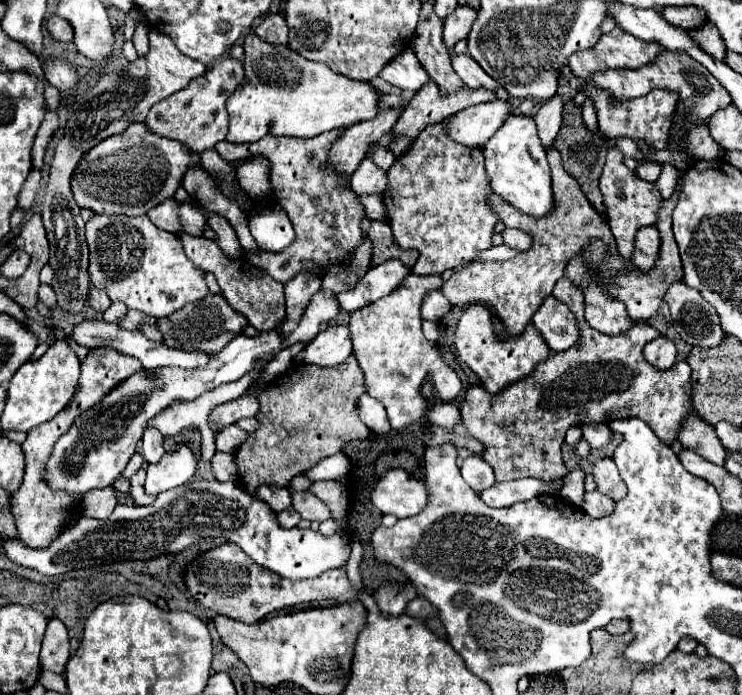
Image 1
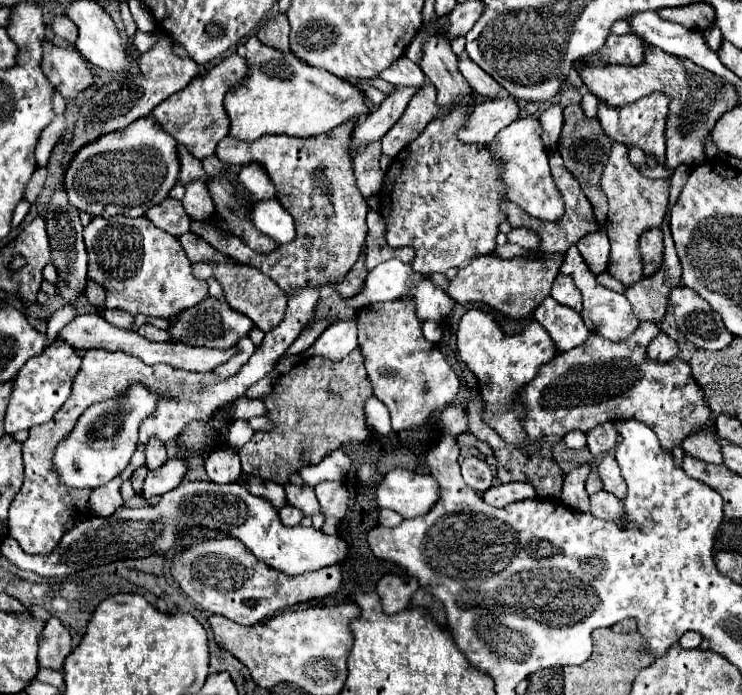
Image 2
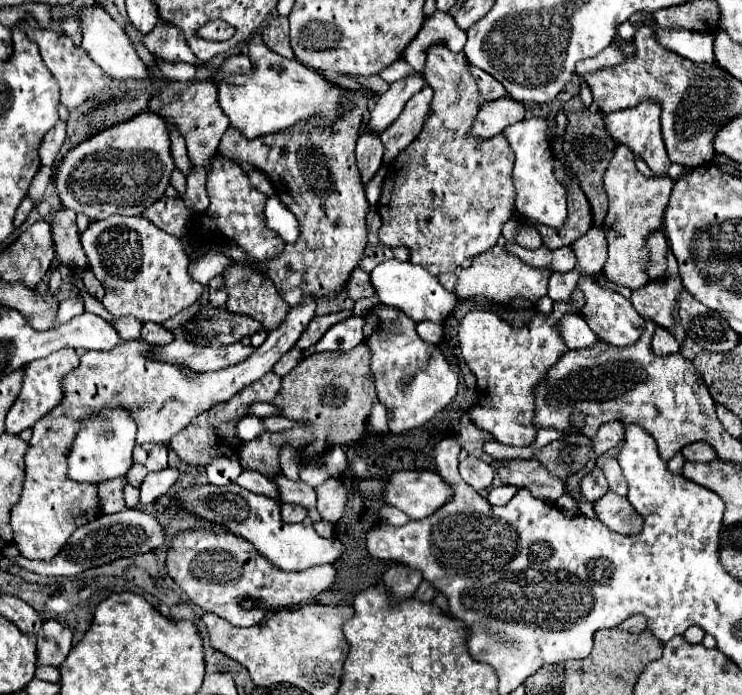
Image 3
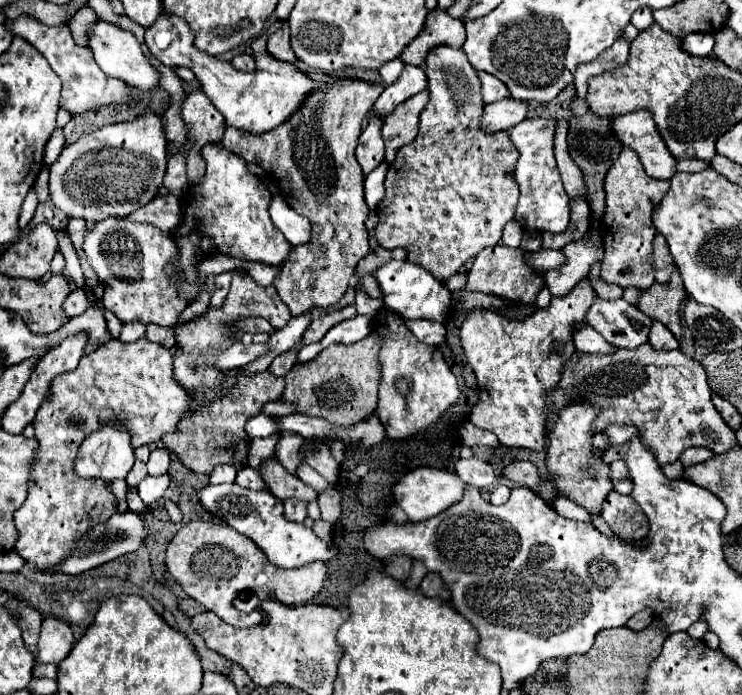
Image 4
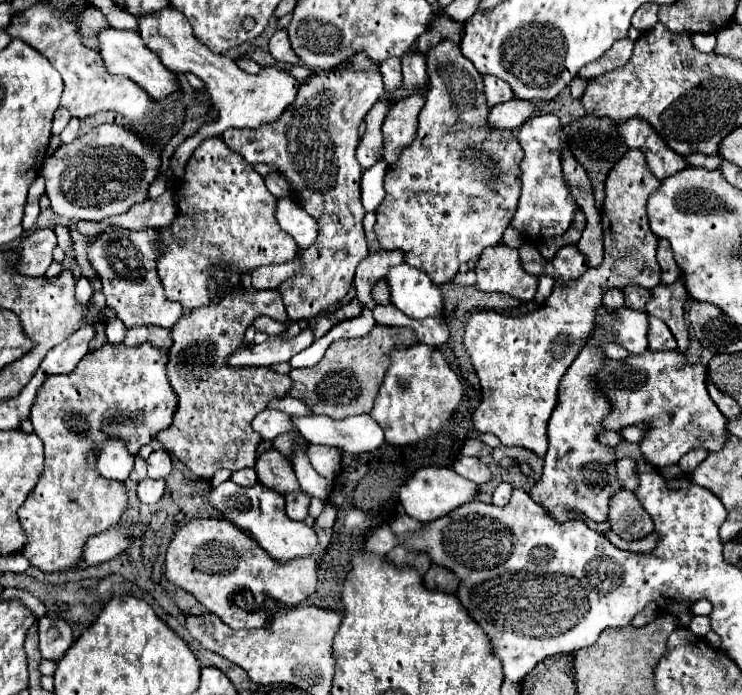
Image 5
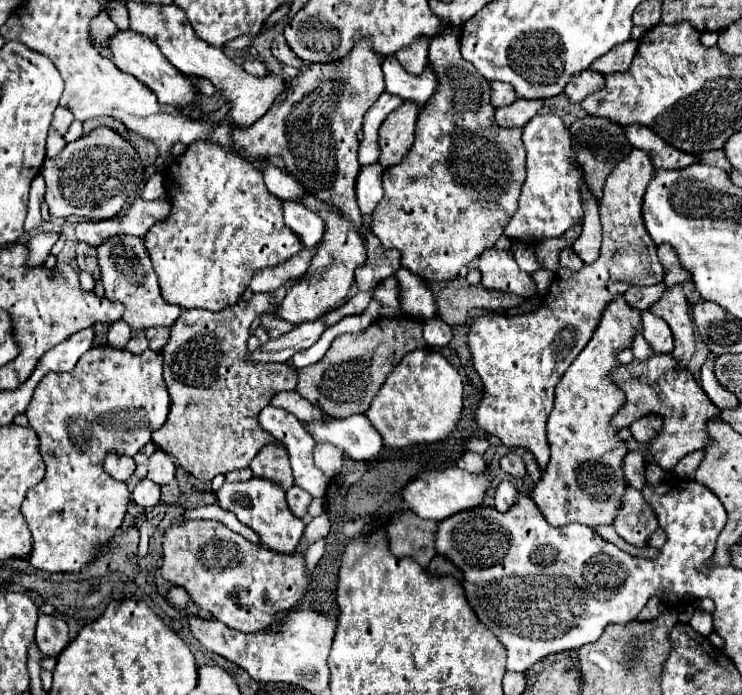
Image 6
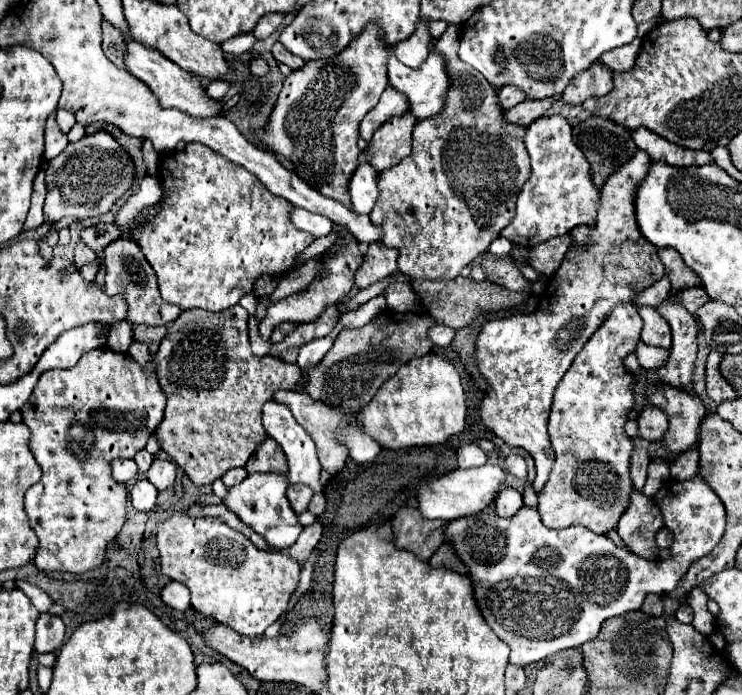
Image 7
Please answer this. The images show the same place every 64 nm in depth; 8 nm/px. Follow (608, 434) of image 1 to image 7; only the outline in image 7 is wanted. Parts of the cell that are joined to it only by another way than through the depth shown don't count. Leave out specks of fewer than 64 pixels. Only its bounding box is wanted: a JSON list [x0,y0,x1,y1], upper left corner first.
[638,404,668,440]

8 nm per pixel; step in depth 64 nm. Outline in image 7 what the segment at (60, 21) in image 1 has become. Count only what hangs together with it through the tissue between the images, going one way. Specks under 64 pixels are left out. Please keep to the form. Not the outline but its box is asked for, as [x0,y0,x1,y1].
[102,20,124,68]

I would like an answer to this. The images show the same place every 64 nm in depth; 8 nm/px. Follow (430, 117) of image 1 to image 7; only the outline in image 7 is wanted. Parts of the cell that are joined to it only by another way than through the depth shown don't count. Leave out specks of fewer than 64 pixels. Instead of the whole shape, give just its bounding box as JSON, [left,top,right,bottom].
[366,114,416,170]

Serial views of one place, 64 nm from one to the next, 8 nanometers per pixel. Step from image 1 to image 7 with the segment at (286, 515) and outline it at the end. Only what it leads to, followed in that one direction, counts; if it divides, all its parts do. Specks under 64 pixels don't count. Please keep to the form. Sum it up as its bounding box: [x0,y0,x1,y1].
[288,484,312,514]

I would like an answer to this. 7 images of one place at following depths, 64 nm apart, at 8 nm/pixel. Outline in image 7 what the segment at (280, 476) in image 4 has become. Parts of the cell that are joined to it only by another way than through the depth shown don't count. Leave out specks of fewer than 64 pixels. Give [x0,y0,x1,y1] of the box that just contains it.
[244,436,286,474]

